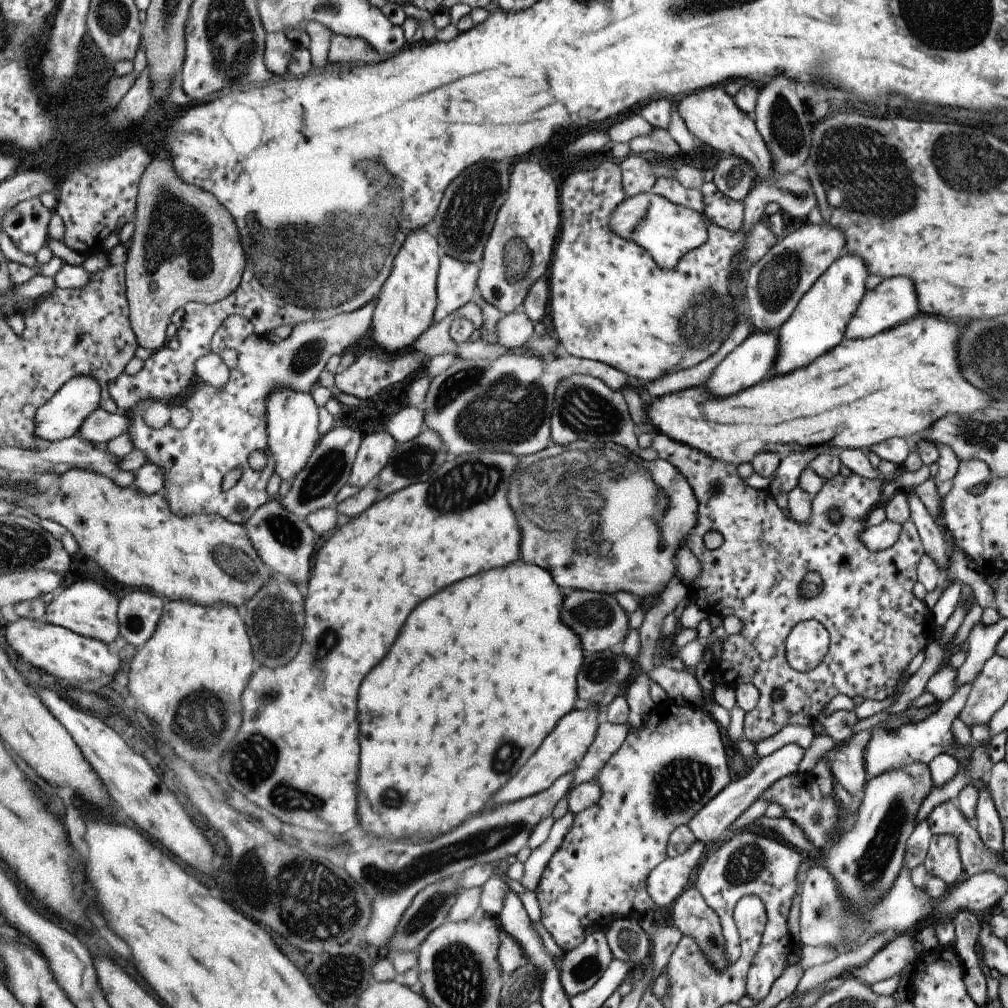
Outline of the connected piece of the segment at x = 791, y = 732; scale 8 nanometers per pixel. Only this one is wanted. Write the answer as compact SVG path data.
M785 726L783 730L779 730L775 736L761 740L761 742L753 742L755 744L755 756L757 758L765 758L773 752L777 752L779 748L787 746L787 744L799 744L803 750L809 748L811 740L813 740L813 728L801 728L801 726Z

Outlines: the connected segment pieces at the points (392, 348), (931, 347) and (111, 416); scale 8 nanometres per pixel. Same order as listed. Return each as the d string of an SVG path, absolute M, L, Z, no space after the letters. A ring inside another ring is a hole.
M413 232L397 262L393 266L393 276L381 290L375 302L377 312L373 318L373 340L387 354L401 354L411 350L419 338L435 326L439 308L439 276L441 276L441 244L429 232Z
M915 316L873 338L843 338L835 348L821 354L811 364L783 376L765 378L753 388L733 396L715 398L705 392L705 388L687 388L655 400L651 398L651 404L643 408L643 414L647 414L655 432L695 450L701 448L701 452L707 456L731 464L751 462L759 452L775 452L785 456L793 446L793 450L799 454L803 454L803 450L807 452L821 448L833 448L835 452L845 448L859 448L863 454L867 454L869 448L891 438L925 434L925 430L945 414L973 414L991 406L991 400L987 400L983 392L961 380L961 374L957 374L955 340L955 324L933 316Z
M99 408L97 412L91 414L91 418L85 420L81 428L81 438L93 442L93 444L107 444L109 440L121 436L123 432L129 432L133 426L131 414L117 410L117 412L107 412Z

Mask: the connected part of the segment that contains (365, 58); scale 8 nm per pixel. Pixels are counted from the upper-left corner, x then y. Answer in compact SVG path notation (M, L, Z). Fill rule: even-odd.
M335 36L331 44L331 64L341 64L341 62L379 64L383 60L381 56L383 54L363 38Z

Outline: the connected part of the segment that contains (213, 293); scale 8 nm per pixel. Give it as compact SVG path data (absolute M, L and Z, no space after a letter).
M155 158L153 164L145 170L139 192L139 206L135 212L135 236L127 260L127 284L129 284L129 302L131 302L131 320L133 330L139 336L141 348L151 350L153 354L163 350L167 344L171 316L181 306L185 308L191 302L199 304L221 304L231 298L239 288L247 272L247 250L243 244L241 228L231 210L227 210L211 192L205 192L199 186L185 184L175 172L171 158Z

